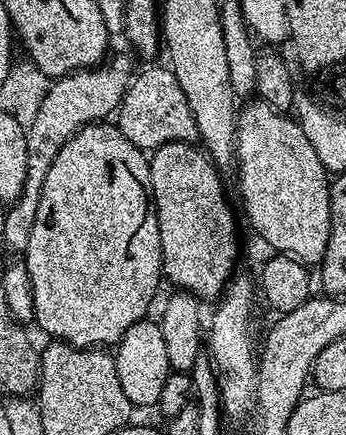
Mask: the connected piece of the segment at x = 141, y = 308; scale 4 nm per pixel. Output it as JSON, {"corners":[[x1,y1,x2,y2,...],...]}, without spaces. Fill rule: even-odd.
{"corners":[[109,121,89,123,79,129,59,149,55,161,51,161,51,169,47,169,47,181,43,181,43,193,39,197,39,209,35,212,35,226,31,229,31,237,27,241,27,249,23,253,23,262,31,273,31,289,35,293,35,313,33,314,36,326,41,326,53,341,69,343,72,347,108,348,121,342,123,333,131,329,140,319,150,314,149,306,157,295,157,286,163,283,161,269,161,242,159,241,159,221,157,220,157,207,153,203,153,190,151,189,151,173,146,152,131,145,127,137]]}

